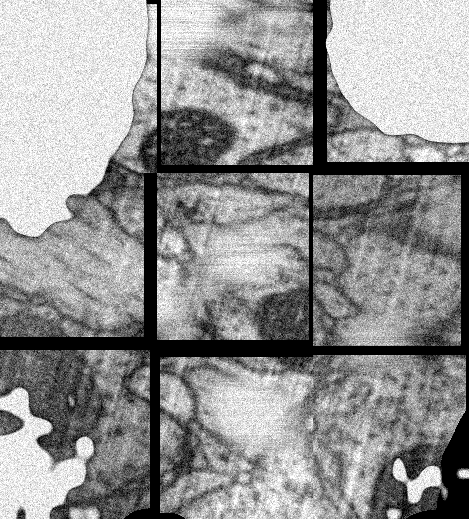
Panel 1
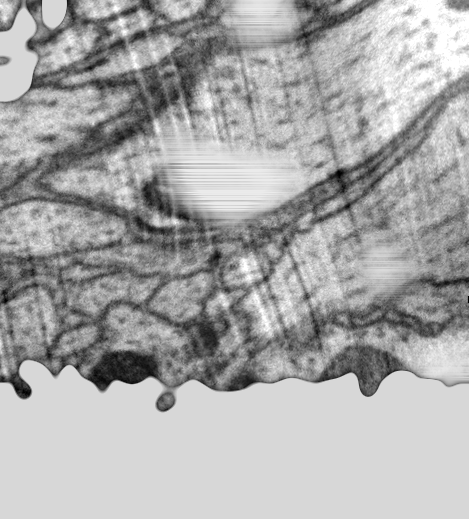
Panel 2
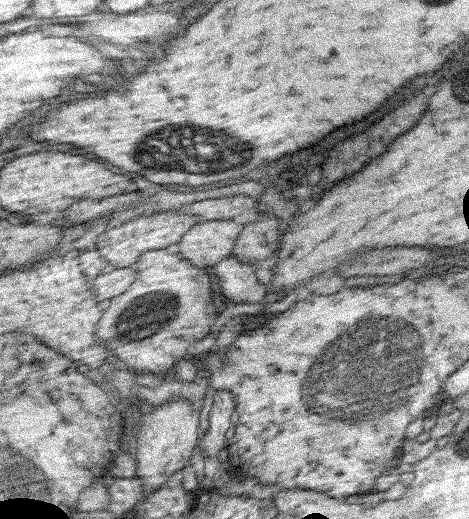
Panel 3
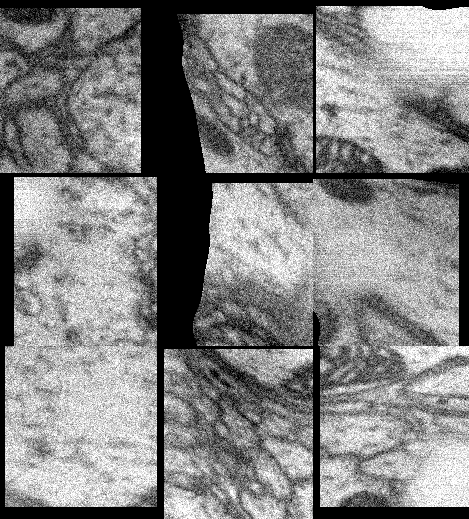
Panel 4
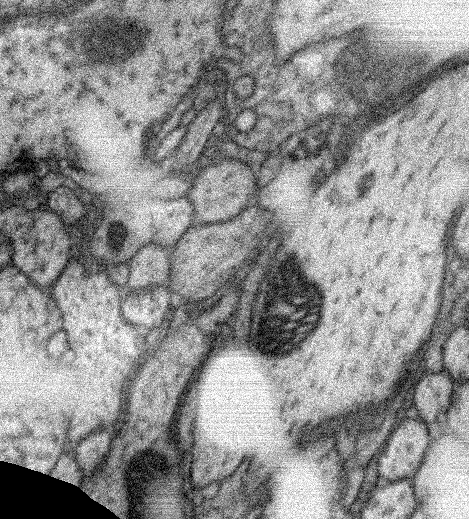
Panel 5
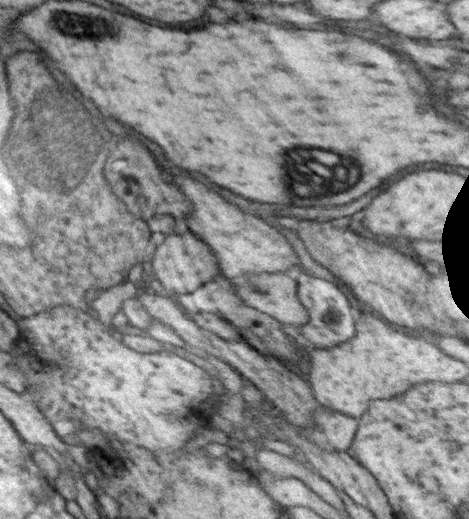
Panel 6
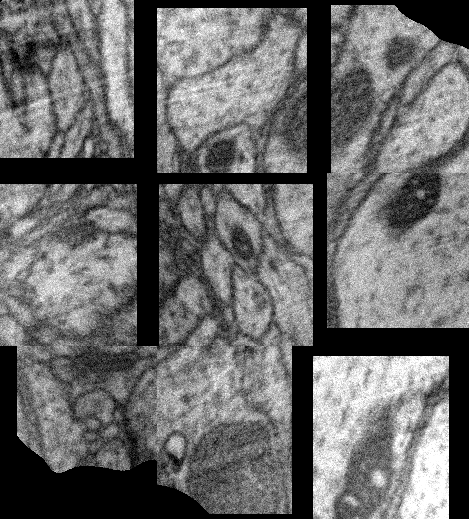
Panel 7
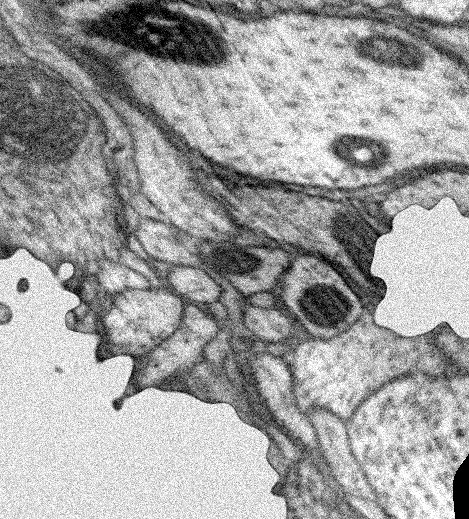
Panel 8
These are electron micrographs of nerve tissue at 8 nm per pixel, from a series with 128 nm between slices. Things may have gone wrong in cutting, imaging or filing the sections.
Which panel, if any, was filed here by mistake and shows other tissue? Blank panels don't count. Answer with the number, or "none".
none

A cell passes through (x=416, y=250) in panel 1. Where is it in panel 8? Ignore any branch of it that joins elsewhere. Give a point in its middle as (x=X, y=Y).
(x=381, y=343)

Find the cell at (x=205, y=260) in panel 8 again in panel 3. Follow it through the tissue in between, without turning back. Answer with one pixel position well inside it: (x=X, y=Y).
(x=112, y=283)

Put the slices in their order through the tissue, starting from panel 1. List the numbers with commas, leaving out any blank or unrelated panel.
1, 2, 3, 4, 5, 6, 7, 8

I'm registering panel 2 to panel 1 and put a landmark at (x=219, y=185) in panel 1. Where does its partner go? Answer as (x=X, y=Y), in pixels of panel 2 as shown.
(x=167, y=239)

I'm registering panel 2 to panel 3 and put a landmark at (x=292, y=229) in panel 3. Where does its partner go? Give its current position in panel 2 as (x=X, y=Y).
(x=284, y=262)

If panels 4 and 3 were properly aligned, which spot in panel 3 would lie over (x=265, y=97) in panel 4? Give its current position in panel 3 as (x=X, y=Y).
(x=409, y=396)

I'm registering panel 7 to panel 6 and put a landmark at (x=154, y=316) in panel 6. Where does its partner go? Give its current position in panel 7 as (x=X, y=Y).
(x=204, y=305)

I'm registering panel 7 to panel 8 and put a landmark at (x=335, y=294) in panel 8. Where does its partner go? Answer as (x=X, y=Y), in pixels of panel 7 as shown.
(x=234, y=157)

